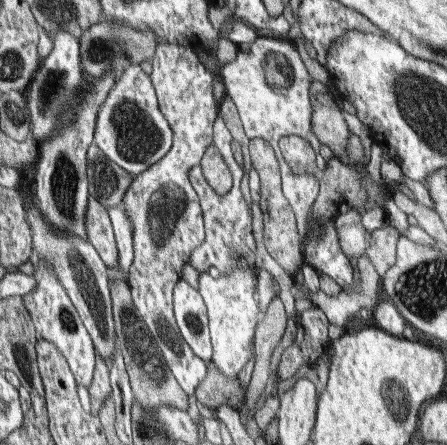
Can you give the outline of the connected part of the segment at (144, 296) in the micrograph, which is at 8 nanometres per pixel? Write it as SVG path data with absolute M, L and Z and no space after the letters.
M160 41L151 61L151 80L154 82L160 109L174 130L174 146L158 163L151 164L148 170L137 174L124 195L124 210L130 224L134 226L134 260L128 274L128 286L132 288L136 310L148 324L152 324L152 336L160 346L160 352L178 385L192 396L208 374L208 363L196 356L178 332L172 314L172 288L179 282L182 268L191 260L192 252L206 242L203 208L199 194L191 182L191 170L201 163L207 148L215 144L218 102L212 92L214 78L208 76L204 64L190 50L190 46Z

